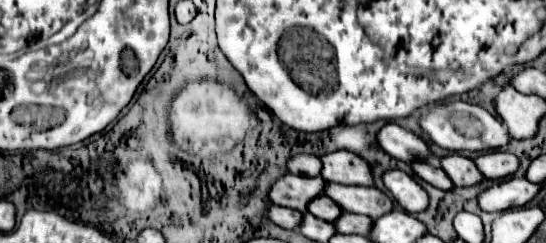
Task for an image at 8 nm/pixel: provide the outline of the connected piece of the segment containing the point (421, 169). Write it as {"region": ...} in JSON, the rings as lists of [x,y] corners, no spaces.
{"region":[[[416,161],[416,163],[412,163],[412,169],[416,171],[418,177],[422,177],[424,181],[428,181],[430,185],[434,185],[438,189],[444,189],[444,191],[454,189],[454,183],[450,181],[450,177],[446,177],[446,171],[440,167],[432,167],[428,163]]]}

